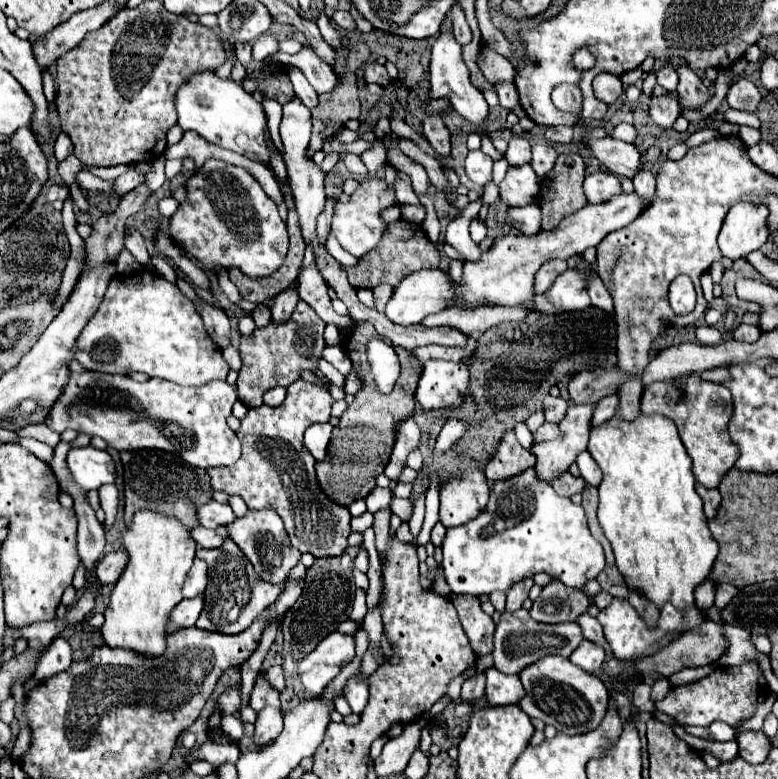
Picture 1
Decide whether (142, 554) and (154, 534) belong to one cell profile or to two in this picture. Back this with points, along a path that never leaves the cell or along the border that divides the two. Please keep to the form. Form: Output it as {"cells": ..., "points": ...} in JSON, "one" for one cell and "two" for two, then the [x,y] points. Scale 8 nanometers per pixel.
{"cells":"one","points":[[144,541]]}

